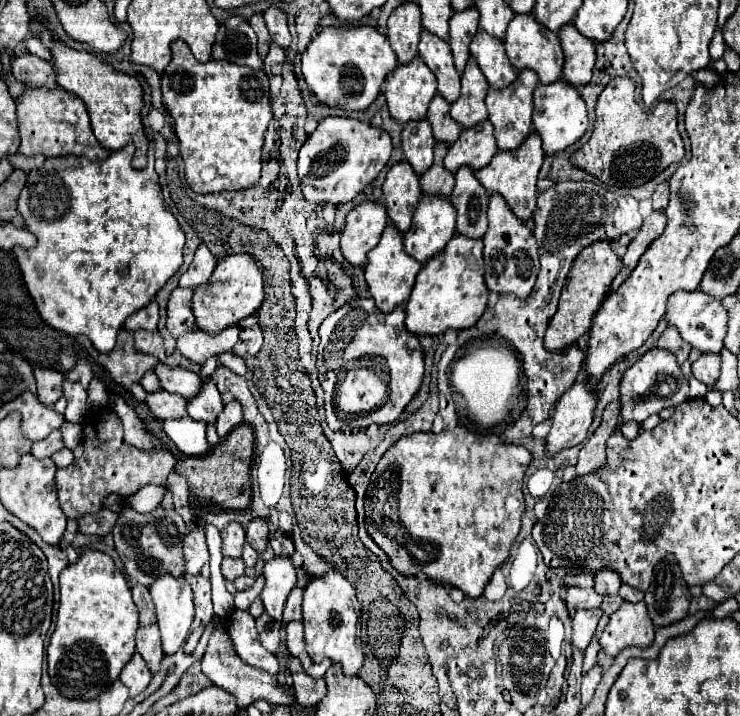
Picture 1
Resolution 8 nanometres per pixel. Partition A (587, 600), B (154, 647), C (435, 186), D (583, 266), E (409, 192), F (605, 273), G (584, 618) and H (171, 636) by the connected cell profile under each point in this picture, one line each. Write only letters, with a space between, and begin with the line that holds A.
A
B
C
D F
E
G
H

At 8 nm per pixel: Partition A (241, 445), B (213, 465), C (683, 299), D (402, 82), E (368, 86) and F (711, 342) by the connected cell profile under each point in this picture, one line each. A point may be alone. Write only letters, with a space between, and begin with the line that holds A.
A B
C F
D
E

